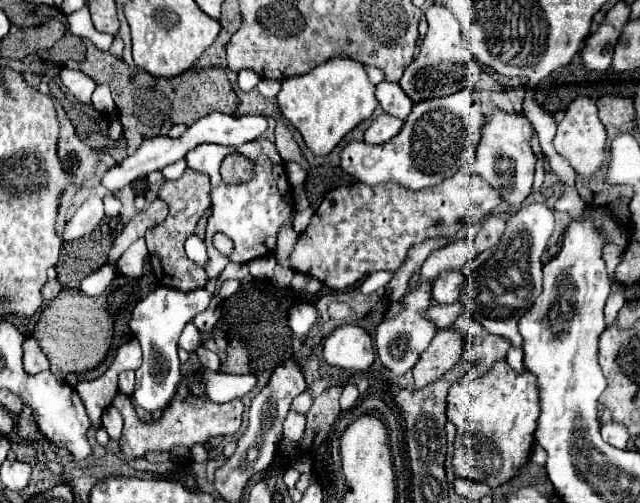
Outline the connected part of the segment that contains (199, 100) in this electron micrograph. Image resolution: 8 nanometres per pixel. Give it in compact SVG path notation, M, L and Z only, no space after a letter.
M86 41L86 59L76 65L66 63L66 67L80 69L90 79L94 79L96 85L102 83L110 85L118 107L120 123L124 125L124 137L130 155L142 145L144 139L166 135L178 123L190 127L200 117L216 111L234 115L236 107L240 105L240 99L222 67L204 67L204 69L192 67L178 77L164 79L164 77L154 77L138 67L130 69L130 65L124 59L118 59L110 53L96 49L92 41Z

